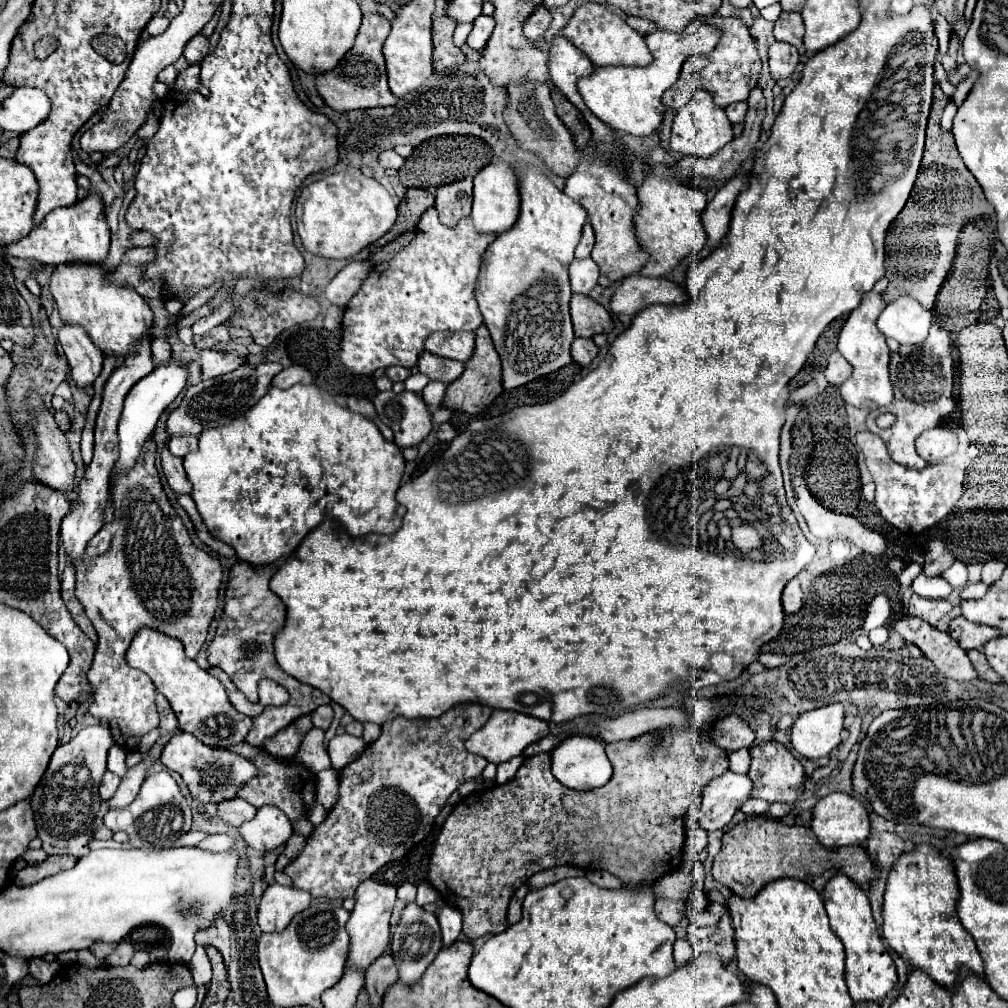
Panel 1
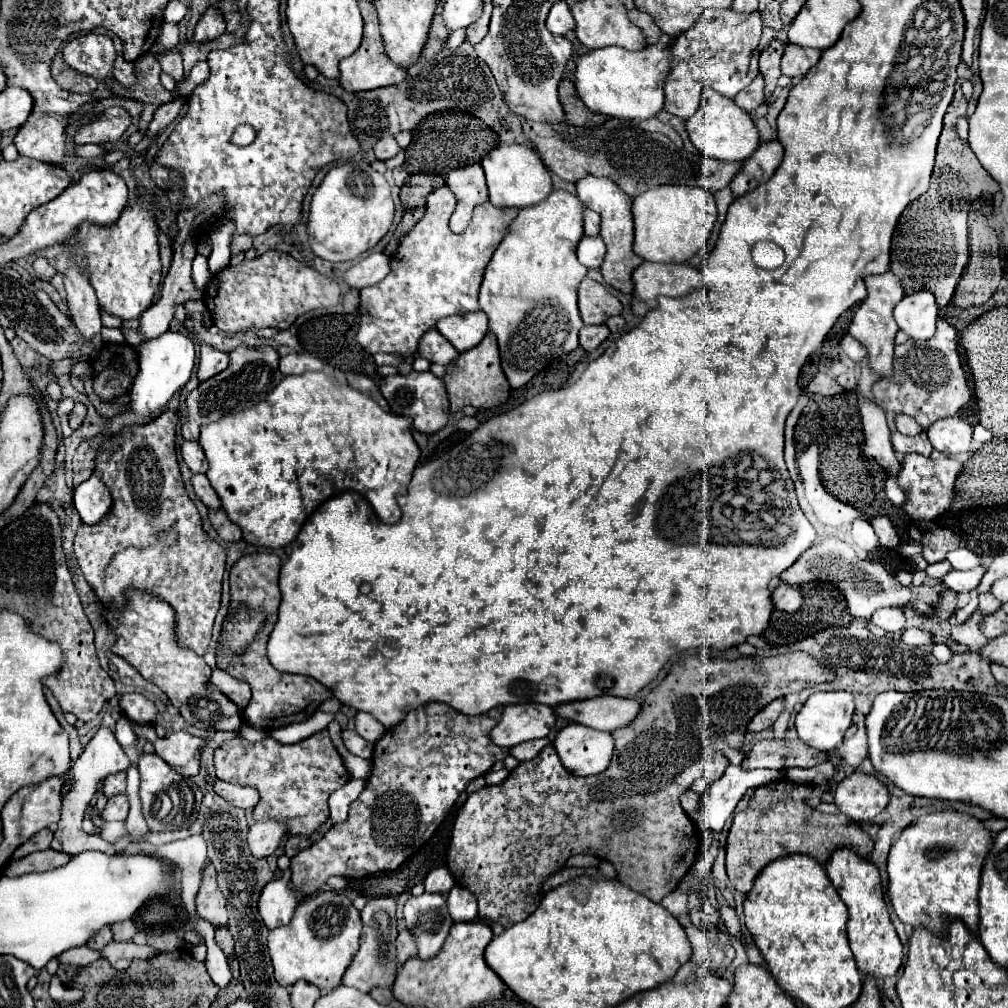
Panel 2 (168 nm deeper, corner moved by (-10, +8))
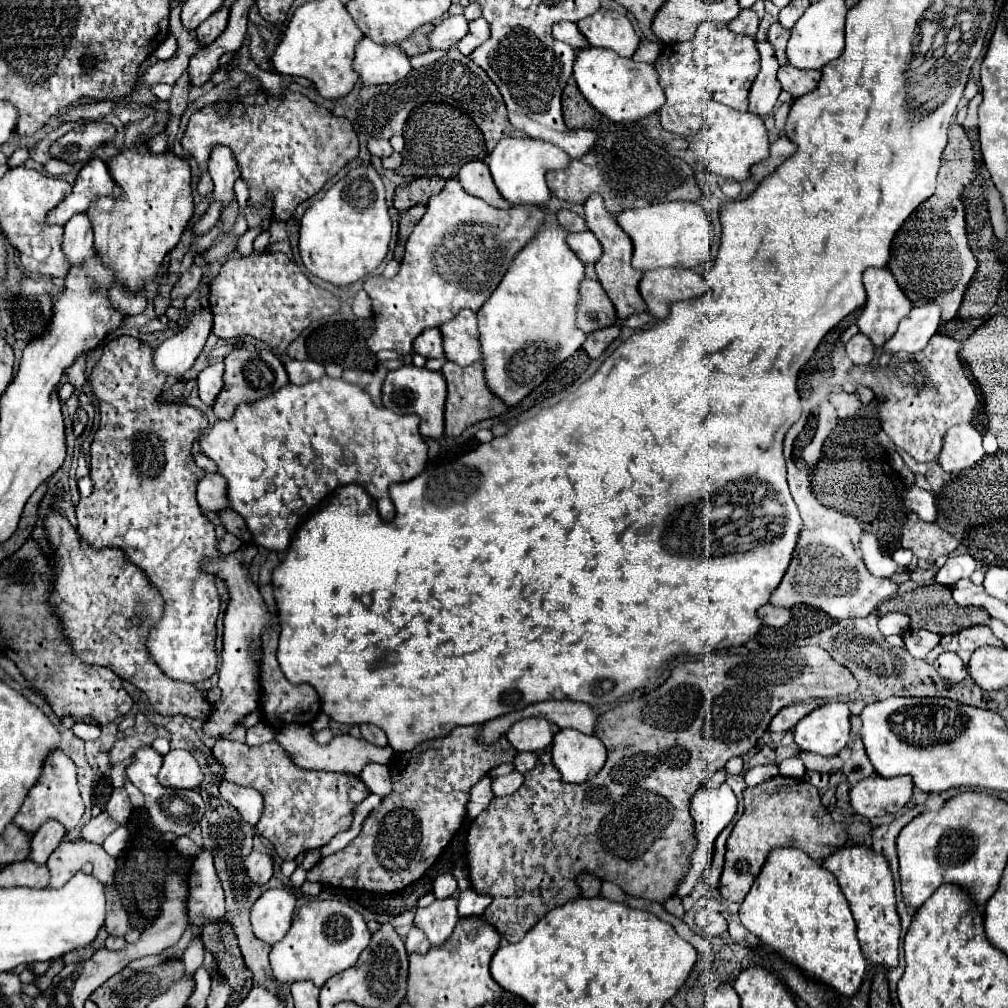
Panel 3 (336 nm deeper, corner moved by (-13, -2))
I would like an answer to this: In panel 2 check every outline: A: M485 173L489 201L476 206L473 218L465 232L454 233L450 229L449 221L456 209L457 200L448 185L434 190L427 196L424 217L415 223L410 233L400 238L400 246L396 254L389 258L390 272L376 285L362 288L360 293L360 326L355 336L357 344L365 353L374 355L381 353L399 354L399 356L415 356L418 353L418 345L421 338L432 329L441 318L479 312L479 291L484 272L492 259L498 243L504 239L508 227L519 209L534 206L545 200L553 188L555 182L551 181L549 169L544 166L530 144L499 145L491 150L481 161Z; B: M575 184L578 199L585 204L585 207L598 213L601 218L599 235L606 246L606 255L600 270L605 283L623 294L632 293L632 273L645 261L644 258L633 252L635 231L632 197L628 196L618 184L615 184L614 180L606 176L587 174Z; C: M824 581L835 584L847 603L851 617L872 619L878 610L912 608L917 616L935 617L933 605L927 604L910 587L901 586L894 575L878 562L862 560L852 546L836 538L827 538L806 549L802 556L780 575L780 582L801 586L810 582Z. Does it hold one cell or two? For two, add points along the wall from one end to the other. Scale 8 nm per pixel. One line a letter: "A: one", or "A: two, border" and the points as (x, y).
A: two, border (489, 200), (497, 207), (515, 207), (518, 209)
B: one
C: one

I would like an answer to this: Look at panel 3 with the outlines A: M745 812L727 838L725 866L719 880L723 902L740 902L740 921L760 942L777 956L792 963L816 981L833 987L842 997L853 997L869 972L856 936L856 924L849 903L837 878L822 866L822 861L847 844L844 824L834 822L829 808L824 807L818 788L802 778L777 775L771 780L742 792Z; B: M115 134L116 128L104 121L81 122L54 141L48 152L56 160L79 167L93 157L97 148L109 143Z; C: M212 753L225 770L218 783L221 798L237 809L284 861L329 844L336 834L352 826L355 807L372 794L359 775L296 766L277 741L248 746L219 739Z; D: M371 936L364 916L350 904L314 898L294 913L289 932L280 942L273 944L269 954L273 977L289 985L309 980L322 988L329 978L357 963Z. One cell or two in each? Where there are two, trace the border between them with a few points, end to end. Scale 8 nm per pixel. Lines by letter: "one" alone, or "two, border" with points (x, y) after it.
A: two, border (820, 862), (798, 847), (775, 846), (764, 859), (765, 863), (752, 881), (742, 902)
B: one
C: two, border (222, 780), (227, 779), (258, 791), (263, 806), (256, 828)
D: one

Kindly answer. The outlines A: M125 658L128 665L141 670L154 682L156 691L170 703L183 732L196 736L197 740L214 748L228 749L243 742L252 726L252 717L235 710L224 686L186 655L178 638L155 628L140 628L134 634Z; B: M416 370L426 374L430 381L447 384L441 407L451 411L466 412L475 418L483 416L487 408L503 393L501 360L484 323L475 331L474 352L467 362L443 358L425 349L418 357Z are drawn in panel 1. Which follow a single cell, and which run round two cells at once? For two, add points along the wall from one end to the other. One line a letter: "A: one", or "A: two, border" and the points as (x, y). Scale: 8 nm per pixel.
A: one
B: two, border (465, 363), (459, 375), (447, 385)

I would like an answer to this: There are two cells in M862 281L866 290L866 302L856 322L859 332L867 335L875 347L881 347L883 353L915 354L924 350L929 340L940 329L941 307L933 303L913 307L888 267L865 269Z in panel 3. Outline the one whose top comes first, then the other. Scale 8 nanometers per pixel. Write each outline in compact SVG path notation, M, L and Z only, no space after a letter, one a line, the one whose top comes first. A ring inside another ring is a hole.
M870 267L865 269L862 281L866 290L866 302L861 308L861 314L856 324L859 332L867 335L873 341L875 347L882 348L885 342L892 339L893 334L897 331L899 321L909 315L913 305L907 298L907 295L899 288L895 277L893 277L888 267Z
M925 304L913 307L909 315L899 321L892 339L885 342L882 351L895 355L898 353L915 354L928 346L929 340L940 329L941 307L937 304Z

